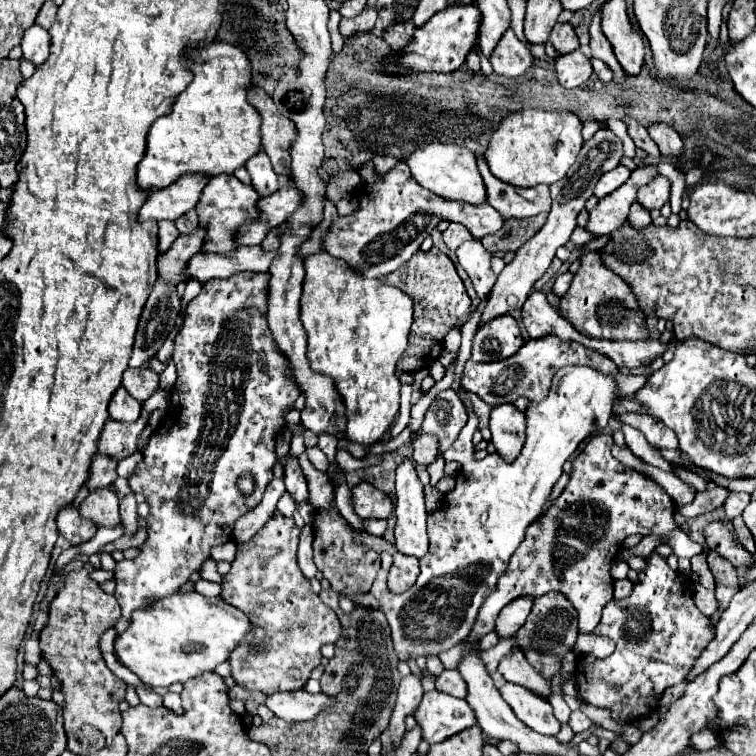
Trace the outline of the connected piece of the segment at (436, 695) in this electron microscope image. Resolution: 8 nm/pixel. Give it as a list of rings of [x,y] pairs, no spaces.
[[[438,690],[426,692],[416,714],[416,722],[422,726],[422,738],[428,744],[442,742],[478,722],[474,722],[474,710],[466,700],[442,694]]]

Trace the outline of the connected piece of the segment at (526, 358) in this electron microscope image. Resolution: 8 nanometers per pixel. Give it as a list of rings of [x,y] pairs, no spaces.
[[[552,334],[546,338],[530,338],[524,342],[524,346],[510,358],[500,360],[500,362],[488,362],[488,364],[478,364],[468,360],[464,366],[464,374],[460,378],[460,384],[468,390],[478,394],[486,404],[498,406],[506,402],[516,402],[520,396],[540,402],[546,398],[552,386],[554,374],[564,368],[564,366],[590,366],[602,374],[614,374],[614,380],[618,382],[618,398],[624,396],[634,396],[634,392],[644,386],[646,376],[626,376],[622,374],[610,358],[602,358],[602,354],[594,354],[594,350],[586,350],[586,346],[578,342],[562,342],[560,338],[554,338]]]

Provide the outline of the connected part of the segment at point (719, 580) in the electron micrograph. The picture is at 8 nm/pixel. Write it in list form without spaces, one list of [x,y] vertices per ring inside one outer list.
[[[714,550],[708,552],[708,566],[716,578],[716,600],[718,600],[718,610],[714,612],[714,616],[710,616],[712,626],[718,622],[718,618],[722,616],[722,612],[726,610],[726,606],[730,604],[730,598],[738,592],[740,584],[738,584],[738,576],[736,576],[736,568],[730,564],[726,558],[722,558],[720,554],[714,554]]]

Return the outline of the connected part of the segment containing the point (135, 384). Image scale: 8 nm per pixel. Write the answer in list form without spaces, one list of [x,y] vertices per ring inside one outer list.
[[[150,358],[150,360],[146,360],[138,370],[134,370],[134,368],[128,368],[126,372],[124,372],[124,380],[122,380],[122,384],[124,384],[124,388],[138,400],[138,402],[144,402],[146,398],[150,398],[150,394],[154,394],[154,390],[158,390],[158,386],[160,386],[160,376],[150,368],[150,362],[152,362],[154,358]]]

